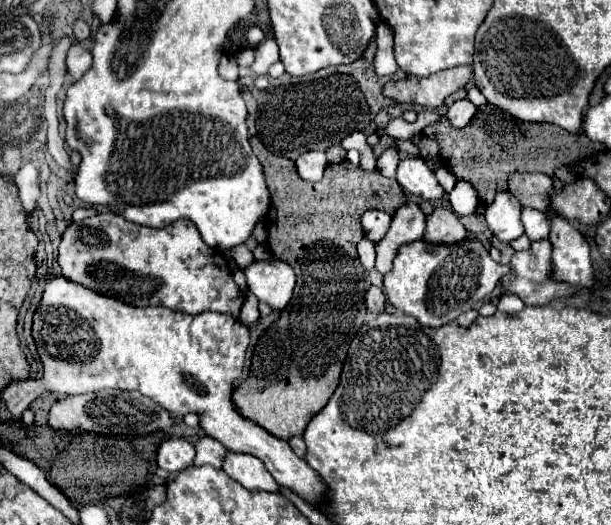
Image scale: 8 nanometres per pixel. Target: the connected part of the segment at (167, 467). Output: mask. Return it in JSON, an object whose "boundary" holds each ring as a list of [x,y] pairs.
{"boundary":[[[166,439],[158,447],[158,467],[164,471],[182,471],[194,461],[194,447],[186,439]]]}

